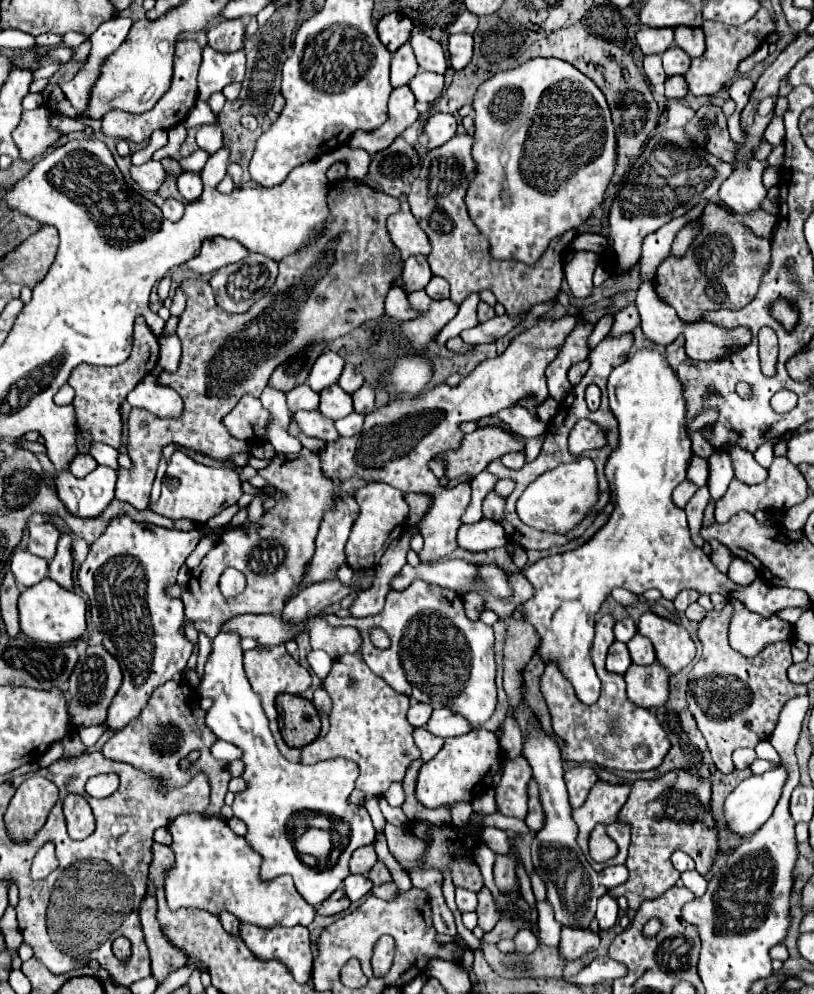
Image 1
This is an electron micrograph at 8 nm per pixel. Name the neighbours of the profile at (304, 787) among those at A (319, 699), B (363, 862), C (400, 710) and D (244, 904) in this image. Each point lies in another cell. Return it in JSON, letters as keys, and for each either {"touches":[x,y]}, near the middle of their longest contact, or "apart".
{"A":"apart","B":{"touches":[353,851]},"C":{"touches":[337,758]},"D":{"touches":[277,875]}}

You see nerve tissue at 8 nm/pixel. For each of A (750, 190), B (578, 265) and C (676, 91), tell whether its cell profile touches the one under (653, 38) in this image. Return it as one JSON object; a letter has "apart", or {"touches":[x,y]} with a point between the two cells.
{"A":"apart","B":"apart","C":"apart"}

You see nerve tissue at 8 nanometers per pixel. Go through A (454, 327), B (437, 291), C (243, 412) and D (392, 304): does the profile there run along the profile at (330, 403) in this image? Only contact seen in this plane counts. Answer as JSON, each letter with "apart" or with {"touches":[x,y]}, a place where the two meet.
{"A":"apart","B":"apart","C":"apart","D":"apart"}

